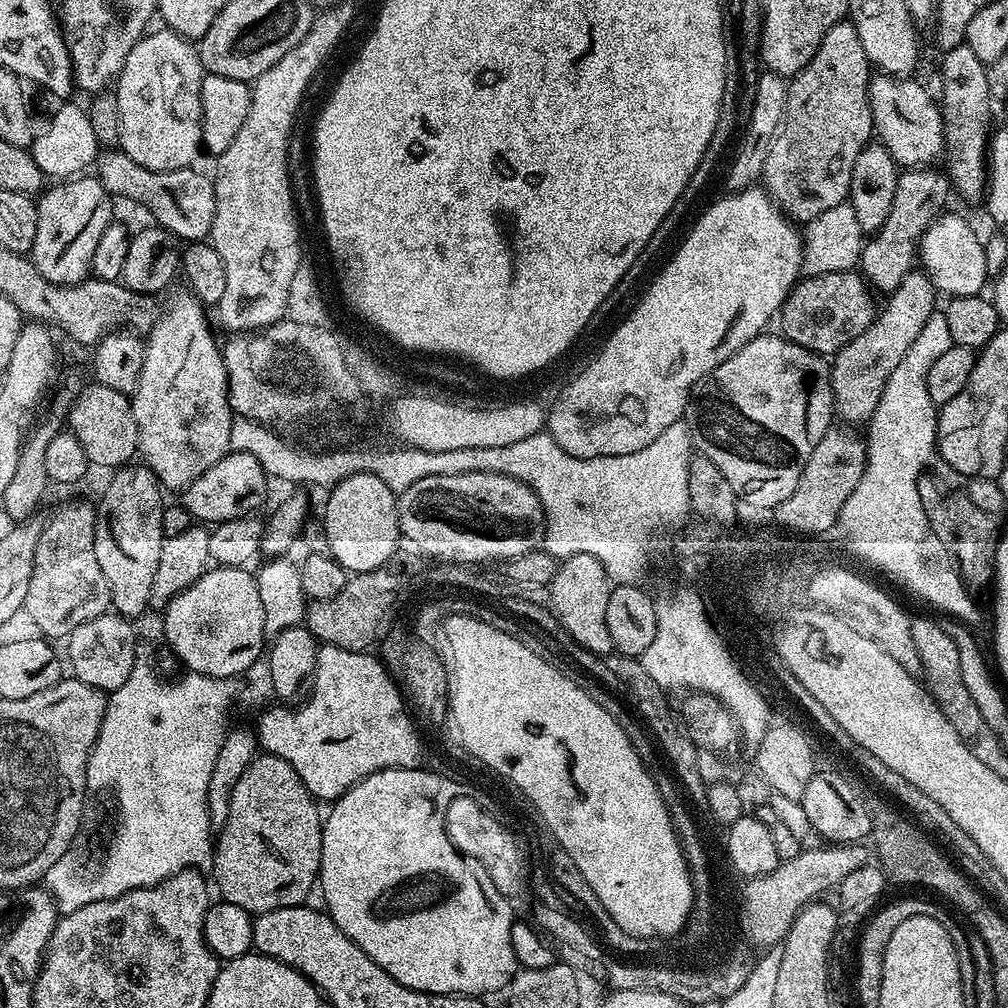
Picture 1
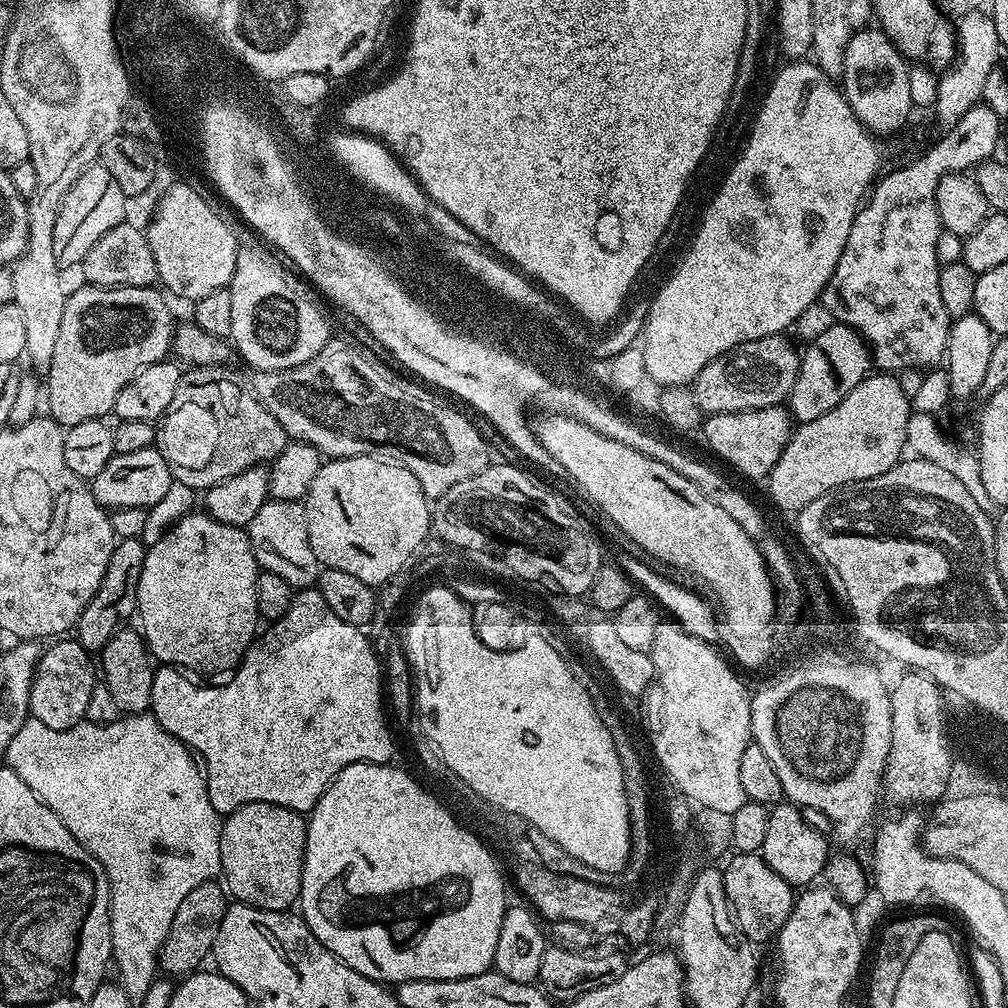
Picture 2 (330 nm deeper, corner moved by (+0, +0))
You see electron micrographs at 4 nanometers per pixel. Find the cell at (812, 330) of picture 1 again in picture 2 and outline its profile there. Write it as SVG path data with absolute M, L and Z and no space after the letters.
M787 335L767 336L740 344L724 356L714 358L697 374L690 387L698 398L701 413L741 412L783 405L800 369L801 353L796 352Z

